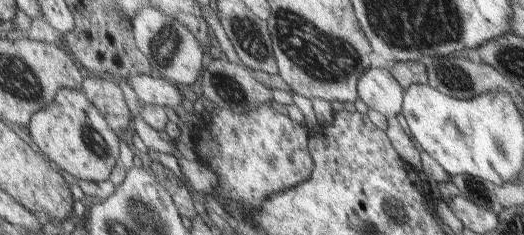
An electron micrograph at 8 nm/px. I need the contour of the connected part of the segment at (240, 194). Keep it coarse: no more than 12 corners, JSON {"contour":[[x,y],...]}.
{"contour":[[270,104],[194,129],[216,195],[257,212],[302,184],[304,129]]}

